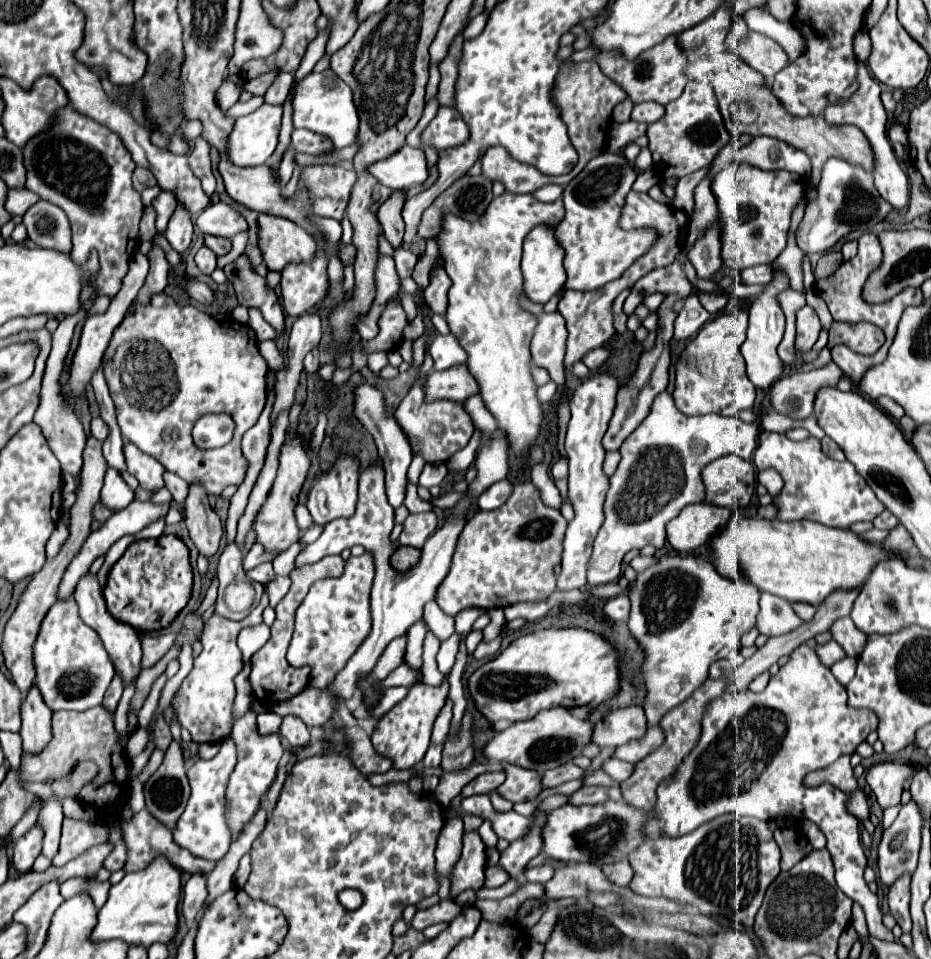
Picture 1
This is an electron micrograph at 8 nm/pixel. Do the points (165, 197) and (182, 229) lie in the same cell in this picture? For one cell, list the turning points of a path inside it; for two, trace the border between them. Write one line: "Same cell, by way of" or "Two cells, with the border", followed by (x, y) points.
Two cells, with the border (163, 233), (167, 228), (168, 220), (173, 216), (174, 210), (177, 206), (177, 201)

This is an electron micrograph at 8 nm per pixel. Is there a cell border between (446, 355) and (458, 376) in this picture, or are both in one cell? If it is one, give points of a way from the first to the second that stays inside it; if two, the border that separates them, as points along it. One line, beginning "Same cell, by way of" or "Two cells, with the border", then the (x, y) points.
Two cells, with the border (433, 369), (437, 371), (444, 371), (448, 368), (451, 368), (452, 366), (457, 366), (458, 364), (465, 364)

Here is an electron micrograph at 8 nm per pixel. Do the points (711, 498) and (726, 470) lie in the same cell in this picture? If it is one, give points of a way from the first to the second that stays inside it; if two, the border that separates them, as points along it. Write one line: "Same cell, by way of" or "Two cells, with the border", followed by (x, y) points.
Same cell, by way of (719, 485)

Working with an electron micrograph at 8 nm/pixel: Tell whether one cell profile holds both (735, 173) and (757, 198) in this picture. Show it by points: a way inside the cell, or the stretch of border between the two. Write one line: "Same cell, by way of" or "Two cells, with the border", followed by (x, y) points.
Same cell, by way of (746, 182)

